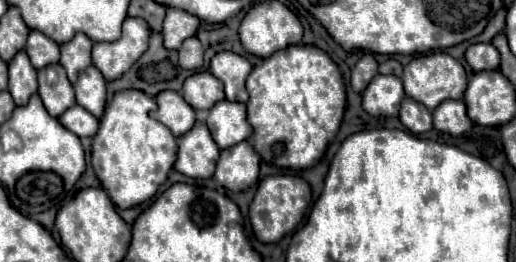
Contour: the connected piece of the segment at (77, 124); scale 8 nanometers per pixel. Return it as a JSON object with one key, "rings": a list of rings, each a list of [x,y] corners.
{"rings":[[[78,104],[68,108],[58,120],[60,120],[60,124],[66,130],[74,132],[78,138],[82,138],[82,136],[94,136],[94,132],[98,130],[98,118],[90,116],[90,112],[86,112]]]}

